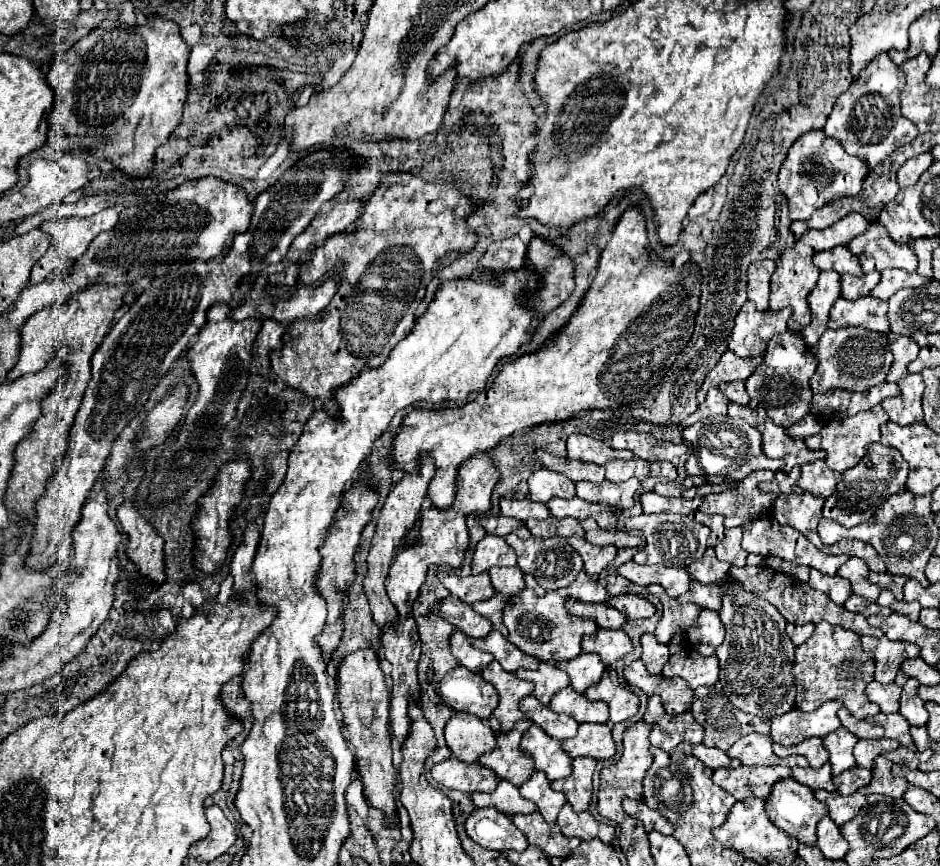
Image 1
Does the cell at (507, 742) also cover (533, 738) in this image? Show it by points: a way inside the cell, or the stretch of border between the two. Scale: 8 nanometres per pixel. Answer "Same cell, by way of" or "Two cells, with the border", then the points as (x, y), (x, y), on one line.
Two cells, with the border (532, 723), (522, 735), (521, 752), (524, 752), (533, 759), (535, 770)

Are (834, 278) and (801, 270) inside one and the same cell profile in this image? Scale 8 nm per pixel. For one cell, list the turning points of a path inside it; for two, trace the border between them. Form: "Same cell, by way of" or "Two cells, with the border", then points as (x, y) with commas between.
Two cells, with the border (801, 333), (804, 327), (807, 327), (812, 320), (807, 298), (812, 289), (816, 287), (820, 272)

